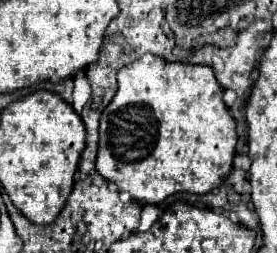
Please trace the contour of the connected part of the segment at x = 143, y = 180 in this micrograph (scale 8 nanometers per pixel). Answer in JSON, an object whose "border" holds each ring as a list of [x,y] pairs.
{"border":[[[144,55],[118,71],[118,91],[100,115],[100,141],[96,169],[116,183],[120,191],[128,191],[140,203],[160,203],[172,193],[208,193],[218,187],[232,169],[236,129],[228,107],[222,101],[222,87],[208,65],[170,63],[156,55]]]}

